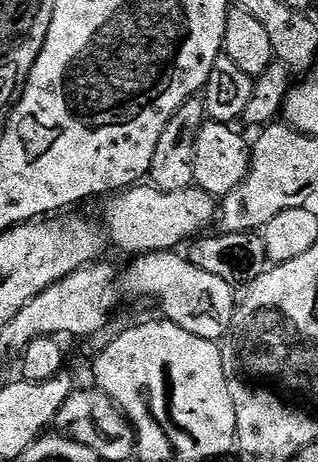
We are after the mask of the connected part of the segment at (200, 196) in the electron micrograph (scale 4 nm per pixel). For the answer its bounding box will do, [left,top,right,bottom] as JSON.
[102,186,215,254]

